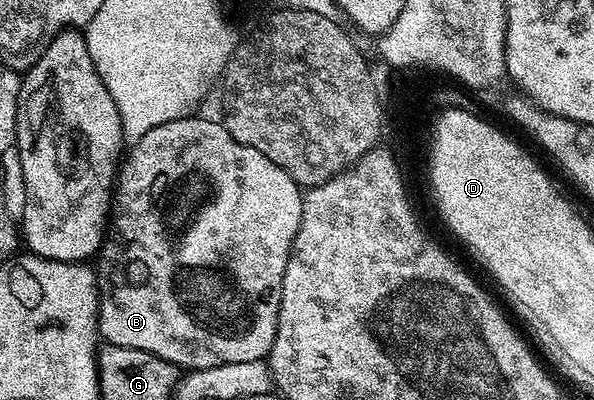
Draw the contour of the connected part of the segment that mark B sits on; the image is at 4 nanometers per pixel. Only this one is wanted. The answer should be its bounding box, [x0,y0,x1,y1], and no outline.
[94,114,303,370]

